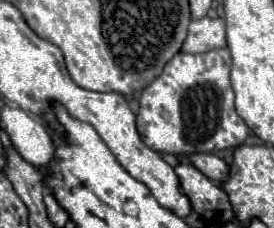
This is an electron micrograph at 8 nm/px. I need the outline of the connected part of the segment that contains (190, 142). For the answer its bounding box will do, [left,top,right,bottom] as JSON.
[136,49,248,155]

